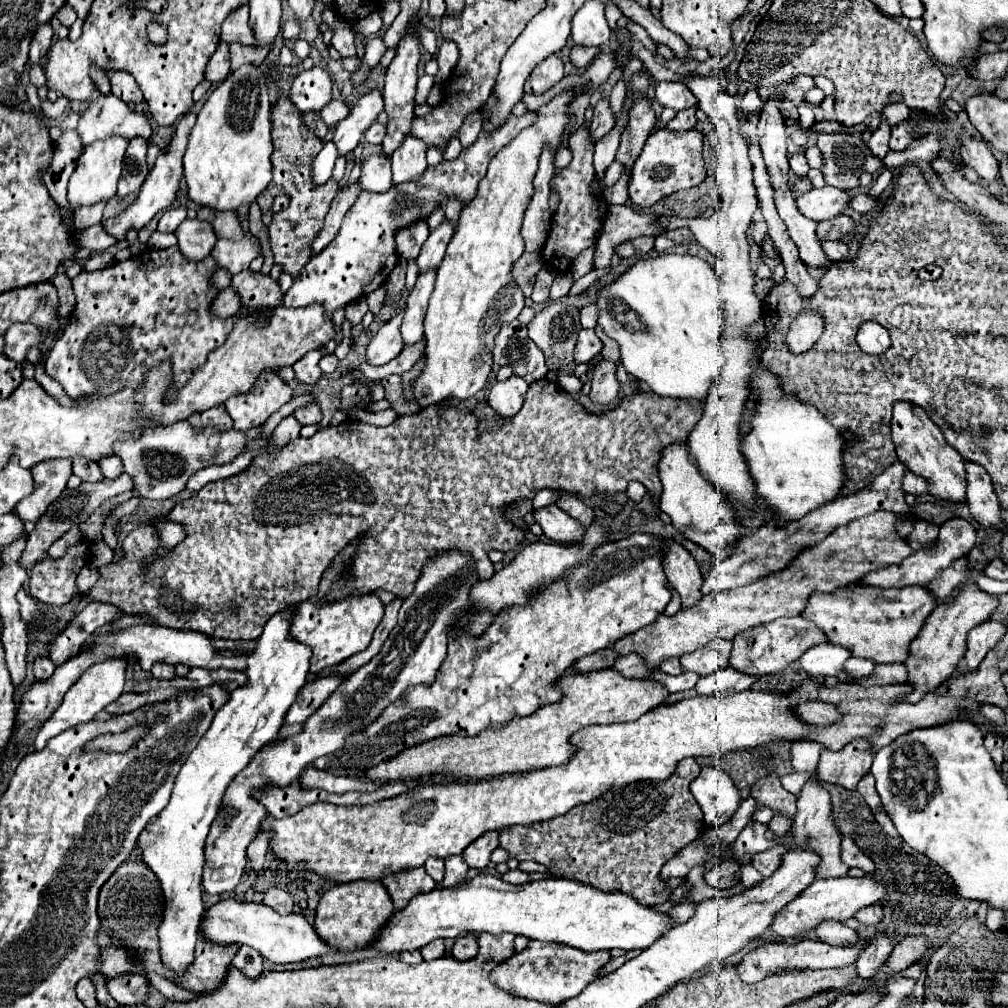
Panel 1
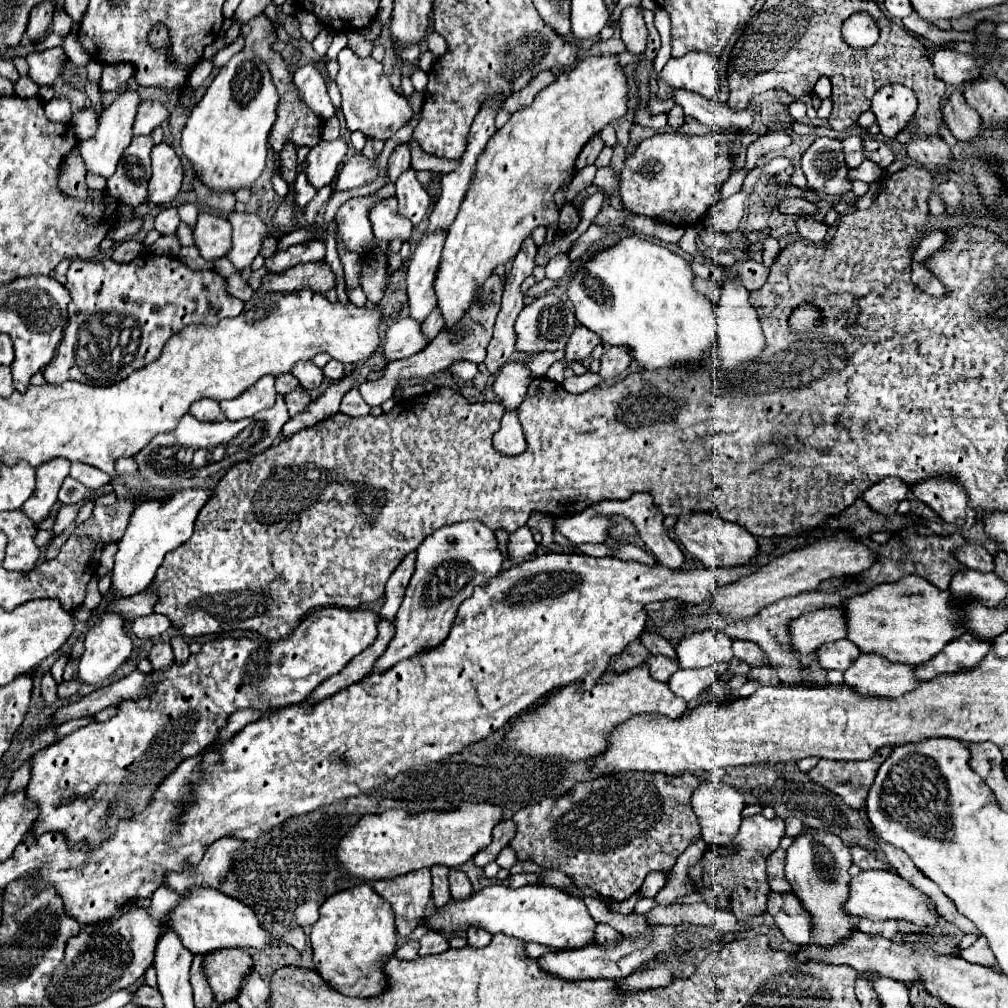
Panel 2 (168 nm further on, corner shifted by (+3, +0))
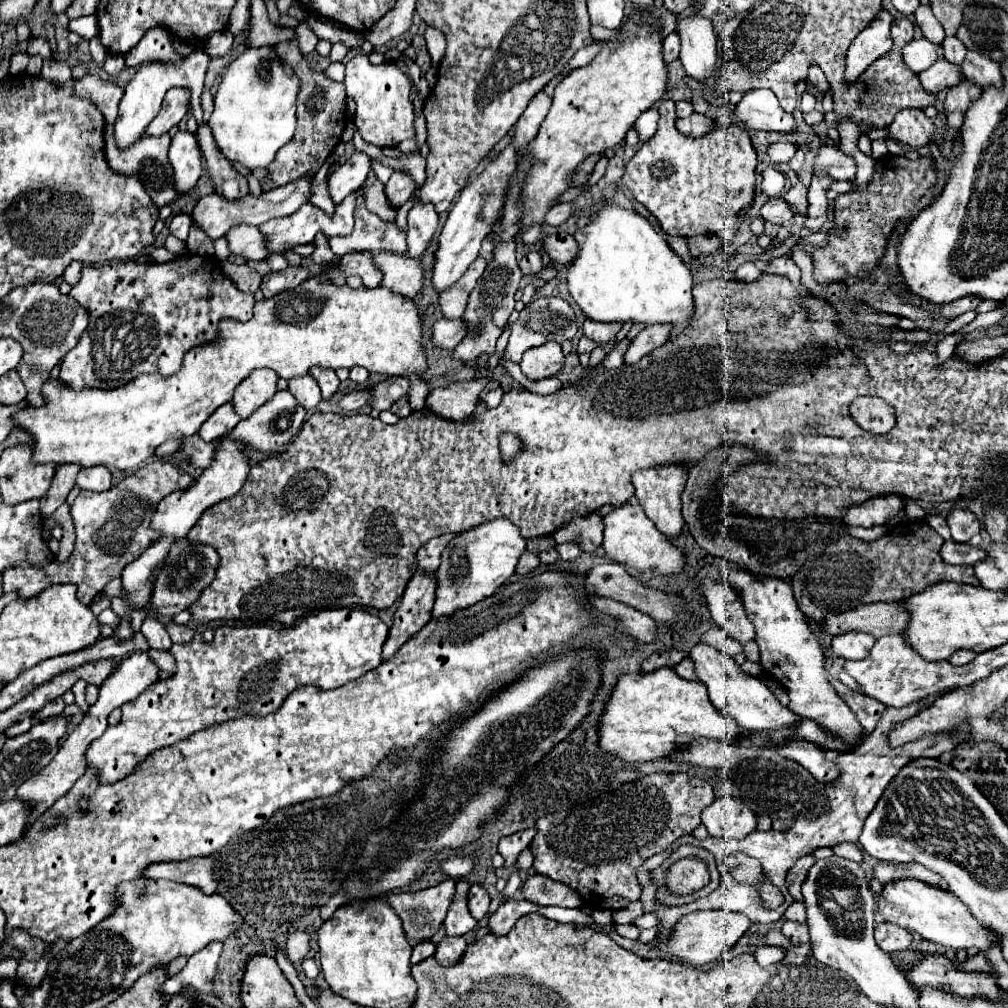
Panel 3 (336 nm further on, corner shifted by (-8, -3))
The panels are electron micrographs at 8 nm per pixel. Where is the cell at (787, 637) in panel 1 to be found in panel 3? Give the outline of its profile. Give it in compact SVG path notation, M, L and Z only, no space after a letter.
M902 601L874 603L846 611L846 615L830 615L830 619L826 619L826 627L820 627L820 631L830 637L838 637L846 631L862 631L878 639L882 635L896 635L898 631L904 631L906 623L908 617L902 609Z

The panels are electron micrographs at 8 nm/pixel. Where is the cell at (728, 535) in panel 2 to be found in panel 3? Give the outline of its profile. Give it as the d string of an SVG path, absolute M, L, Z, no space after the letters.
M732 569L728 571L728 581L734 585L736 593L742 597L748 619L756 627L756 643L760 647L760 663L768 675L778 679L790 697L788 707L802 717L810 717L824 729L840 735L846 743L856 745L862 737L862 725L840 699L834 687L828 683L828 673L824 671L822 647L808 627L802 611L794 603L792 587L786 579L762 579L750 575L748 571Z

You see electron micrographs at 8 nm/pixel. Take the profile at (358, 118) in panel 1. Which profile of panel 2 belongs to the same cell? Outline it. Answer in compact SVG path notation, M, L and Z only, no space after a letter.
M337 138L333 142L321 140L315 148L311 148L305 158L309 184L315 190L331 184L345 154L347 154L347 144L343 138Z

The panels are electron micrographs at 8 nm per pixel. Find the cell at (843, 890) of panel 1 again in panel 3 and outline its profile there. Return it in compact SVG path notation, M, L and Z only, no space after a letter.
M898 879L898 881L890 881L882 887L882 891L878 893L878 915L888 921L894 923L898 927L904 927L908 931L916 931L918 935L922 935L924 939L950 947L950 949L968 949L968 947L976 947L980 951L988 949L996 939L996 935L992 931L988 931L986 927L982 927L966 909L966 905L956 899L954 895L936 889L930 883L922 883L922 881L914 881L914 879Z

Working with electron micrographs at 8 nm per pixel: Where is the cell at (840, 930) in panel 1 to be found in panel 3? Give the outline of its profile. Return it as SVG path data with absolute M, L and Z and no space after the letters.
M794 901L794 903L786 909L784 919L788 919L788 921L796 921L796 923L806 923L806 909L802 907L800 901Z

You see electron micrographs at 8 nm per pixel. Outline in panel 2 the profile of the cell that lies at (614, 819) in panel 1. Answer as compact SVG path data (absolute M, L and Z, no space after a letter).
M617 772L585 780L561 798L543 800L515 812L513 822L517 824L517 836L509 846L517 852L519 860L535 862L545 870L559 870L569 876L575 886L587 886L603 898L621 902L639 892L649 872L673 868L685 848L699 838L699 822L689 804L697 786L699 780L693 774L667 776L659 772Z

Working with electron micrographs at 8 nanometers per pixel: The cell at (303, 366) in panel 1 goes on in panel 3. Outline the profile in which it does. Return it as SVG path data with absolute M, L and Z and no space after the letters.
M312 367L308 371L320 385L320 391L322 391L322 397L324 399L330 399L336 391L338 391L338 385L340 385L340 379L336 377L336 373L332 369L322 369L322 367Z

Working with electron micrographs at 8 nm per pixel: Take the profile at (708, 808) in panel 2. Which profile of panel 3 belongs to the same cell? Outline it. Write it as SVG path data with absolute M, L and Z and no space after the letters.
M720 797L702 811L702 823L712 837L744 839L756 829L756 815L742 799Z

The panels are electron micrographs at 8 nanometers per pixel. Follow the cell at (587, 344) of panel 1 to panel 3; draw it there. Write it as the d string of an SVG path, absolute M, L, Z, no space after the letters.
M588 319L584 321L584 335L600 347L614 341L620 329L622 329L620 323L596 323L596 321L588 321Z

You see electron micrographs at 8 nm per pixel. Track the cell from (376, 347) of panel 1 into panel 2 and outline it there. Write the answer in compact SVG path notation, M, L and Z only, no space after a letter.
M403 318L387 330L383 354L385 354L385 360L389 360L389 362L401 360L401 358L409 358L409 356L421 352L423 348L427 348L427 344L429 344L429 340L423 336L421 322L417 322L413 318Z

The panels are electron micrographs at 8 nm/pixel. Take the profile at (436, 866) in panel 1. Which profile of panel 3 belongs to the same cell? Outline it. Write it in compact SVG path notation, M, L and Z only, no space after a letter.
M462 879L462 881L456 883L456 893L454 893L454 899L450 903L448 915L444 919L446 935L466 935L466 933L470 933L478 925L476 919L470 915L468 905L466 905L468 889L470 889L468 881Z

